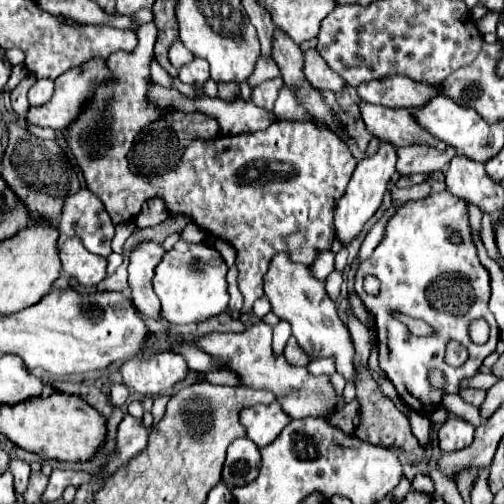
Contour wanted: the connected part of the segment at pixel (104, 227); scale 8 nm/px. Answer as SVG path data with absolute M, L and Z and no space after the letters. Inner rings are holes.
M81 188L65 200L59 230L67 236L79 236L83 246L93 254L111 254L115 226L111 224L103 202L99 202L99 198L87 188Z

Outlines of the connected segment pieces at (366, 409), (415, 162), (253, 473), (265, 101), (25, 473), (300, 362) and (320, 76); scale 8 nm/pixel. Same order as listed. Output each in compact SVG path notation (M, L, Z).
M355 362L355 384L357 384L357 398L361 402L361 426L355 430L355 434L361 438L361 440L367 440L371 444L377 444L377 446L383 446L383 448L401 448L405 452L411 452L415 456L423 456L425 450L421 448L421 444L417 442L417 438L411 434L411 428L409 428L409 422L405 418L405 414L393 404L393 400L389 400L379 384L373 380L373 376L369 374L369 370Z
M417 144L417 146L399 148L397 154L399 154L397 172L407 176L407 174L417 174L417 172L431 174L437 170L443 170L451 162L451 158L457 154L457 150L449 146L445 152L439 152L433 146Z
M249 438L235 440L227 450L227 460L223 466L223 482L229 488L245 486L253 482L259 474L261 452Z
M273 78L273 80L263 80L259 86L251 88L251 98L249 102L263 106L265 110L273 110L273 104L277 100L277 92L281 88L283 80L281 78Z
M11 458L7 470L9 470L9 472L13 474L13 478L15 478L15 490L23 494L23 490L27 488L27 482L29 482L29 474L31 474L29 464L23 462L23 460L19 460L19 458Z
M291 338L291 340L287 342L283 354L285 354L287 362L291 362L293 366L307 366L307 364L311 362L311 356L309 356L305 350L299 348L299 344L295 342L295 338Z
M315 48L303 52L303 74L309 80L309 84L319 90L339 92L345 88L343 80L335 72L331 72L331 68L323 62Z

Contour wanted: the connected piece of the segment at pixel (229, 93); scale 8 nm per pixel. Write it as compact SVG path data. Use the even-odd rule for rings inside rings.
M219 82L219 98L223 100L235 100L239 86L235 86L235 82Z

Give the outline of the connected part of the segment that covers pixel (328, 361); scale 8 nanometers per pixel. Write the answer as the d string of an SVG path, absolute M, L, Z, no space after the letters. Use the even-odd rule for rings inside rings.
M319 358L319 360L313 360L309 366L311 374L335 374L335 358Z

